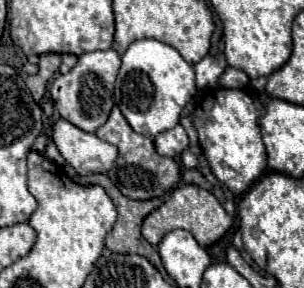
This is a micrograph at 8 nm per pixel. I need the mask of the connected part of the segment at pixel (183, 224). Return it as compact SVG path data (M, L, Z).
M180 185L170 193L170 197L166 199L166 203L162 207L152 211L144 219L142 235L148 243L158 245L166 233L170 233L174 229L186 229L194 235L194 239L202 247L208 247L212 243L216 243L224 233L227 233L234 226L234 222L234 217L224 211L224 207L218 203L218 199L210 191L196 187L196 185Z

